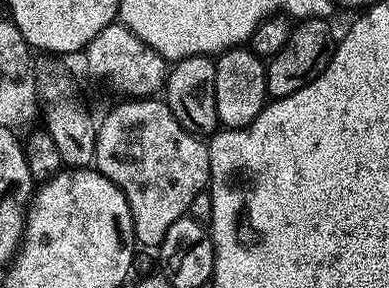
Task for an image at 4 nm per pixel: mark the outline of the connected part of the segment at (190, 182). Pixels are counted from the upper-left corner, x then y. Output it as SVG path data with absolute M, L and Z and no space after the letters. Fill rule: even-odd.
M157 97L135 98L122 100L119 106L114 106L106 114L106 119L97 123L96 152L93 165L128 200L128 208L132 212L134 225L134 240L139 247L161 246L164 236L168 236L168 228L176 224L176 220L187 217L190 213L192 200L207 189L210 181L210 148L199 135L192 134L176 120L165 101Z

